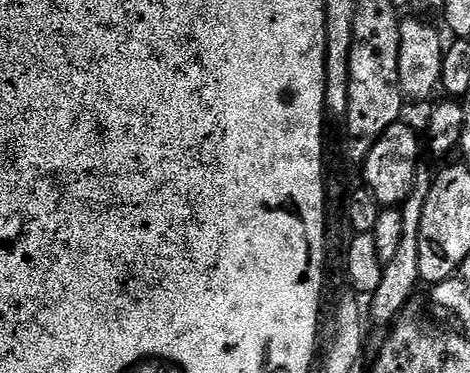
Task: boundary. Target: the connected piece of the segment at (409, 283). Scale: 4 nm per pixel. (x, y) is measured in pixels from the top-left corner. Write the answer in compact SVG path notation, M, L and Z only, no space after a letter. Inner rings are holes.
M418 164L415 183L412 185L412 193L400 206L402 220L402 242L399 243L397 254L394 258L385 262L382 282L378 290L372 293L371 315L379 325L390 326L400 316L404 308L410 304L410 297L415 291L416 285L420 284L419 277L419 235L421 234L423 207L426 206L427 196L430 195L433 173L425 164Z

